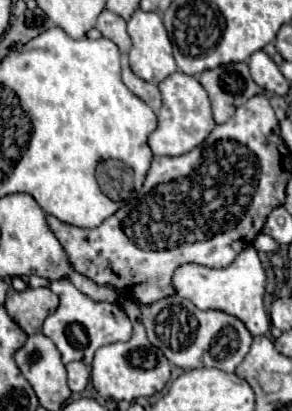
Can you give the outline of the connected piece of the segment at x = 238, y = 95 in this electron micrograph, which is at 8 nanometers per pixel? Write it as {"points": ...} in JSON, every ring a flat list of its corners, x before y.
{"points":[[233,62,217,66,213,70,205,70,201,72,199,82,209,94,217,124,227,122,237,106,247,102,251,96,265,92,249,76,247,62]]}

